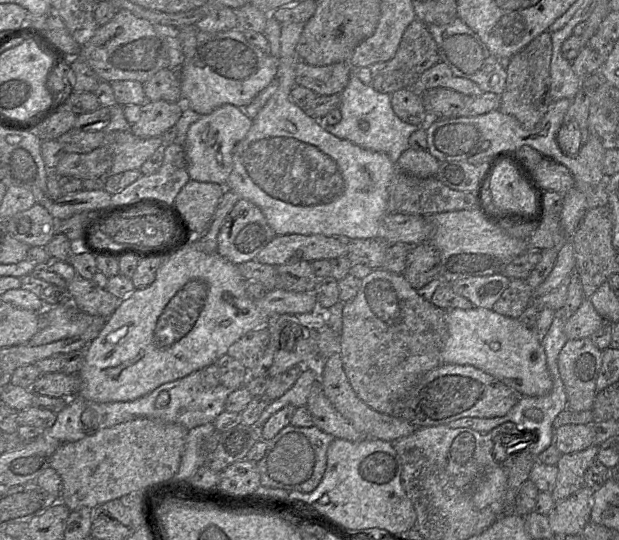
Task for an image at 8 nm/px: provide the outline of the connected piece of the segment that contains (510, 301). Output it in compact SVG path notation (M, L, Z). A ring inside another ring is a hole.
M511 279L510 285L495 302L492 310L501 315L518 319L530 304L533 290L524 279Z

